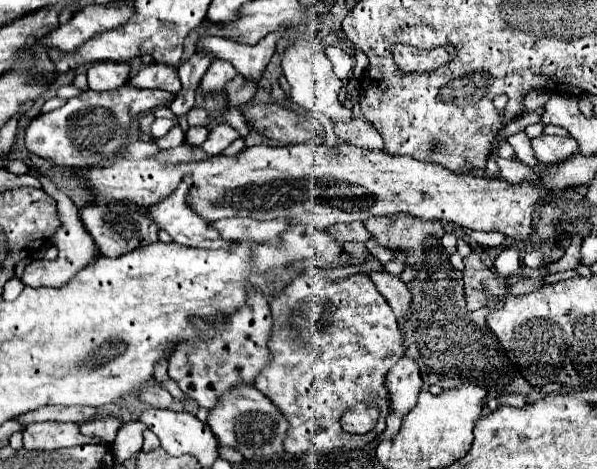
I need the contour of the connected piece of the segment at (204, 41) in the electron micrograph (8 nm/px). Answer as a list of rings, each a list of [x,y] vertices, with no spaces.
[[[271,32],[271,36],[265,36],[259,44],[247,46],[233,40],[225,40],[219,36],[201,36],[195,42],[195,52],[203,50],[205,54],[215,54],[221,60],[227,60],[235,64],[237,72],[243,74],[247,80],[261,82],[265,76],[265,68],[269,64],[269,58],[275,50],[277,38],[281,38],[281,32]]]

